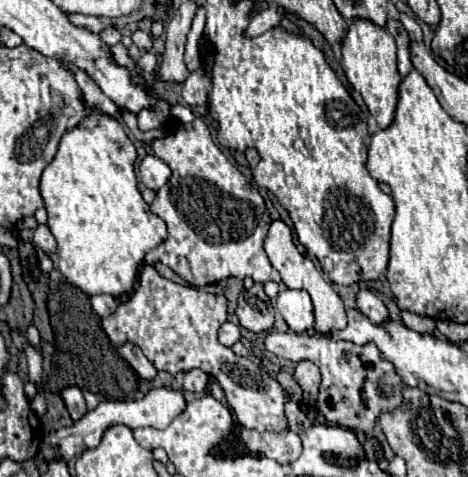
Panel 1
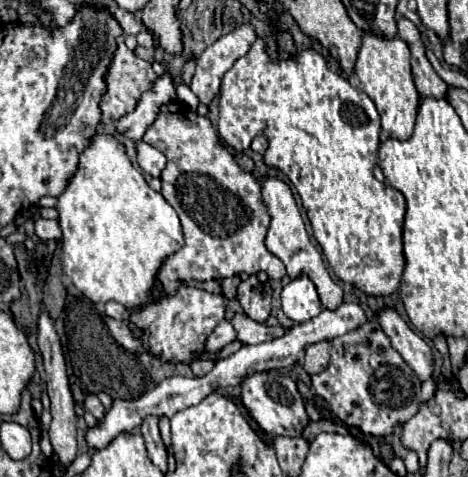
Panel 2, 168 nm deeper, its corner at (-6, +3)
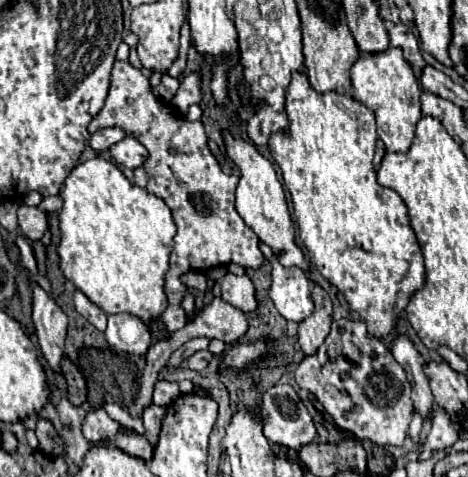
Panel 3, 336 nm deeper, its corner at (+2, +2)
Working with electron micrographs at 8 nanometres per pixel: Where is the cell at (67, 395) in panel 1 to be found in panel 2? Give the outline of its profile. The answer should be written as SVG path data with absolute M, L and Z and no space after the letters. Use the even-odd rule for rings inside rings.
M88 395L86 397L86 401L84 401L84 419L86 419L86 425L88 427L92 427L92 425L96 425L96 421L102 421L104 419L104 413L106 413L106 409L104 409L104 405L100 403L100 399L96 397L96 395Z

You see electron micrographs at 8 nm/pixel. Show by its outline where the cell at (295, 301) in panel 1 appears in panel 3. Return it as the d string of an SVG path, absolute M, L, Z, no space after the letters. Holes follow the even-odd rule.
M260 242L260 248L264 254L268 254L272 264L272 286L270 286L270 298L276 306L276 310L290 322L302 322L308 318L314 310L314 302L310 298L310 282L308 276L292 266L284 268L276 258L272 256L272 250Z

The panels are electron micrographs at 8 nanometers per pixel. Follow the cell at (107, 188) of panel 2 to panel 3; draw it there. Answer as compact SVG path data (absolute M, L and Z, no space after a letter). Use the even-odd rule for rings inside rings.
M102 156L78 164L66 178L60 196L64 206L58 214L62 232L58 256L64 278L106 314L128 312L140 320L160 316L164 312L164 274L168 272L168 258L176 236L176 224L164 200L130 182L110 160Z

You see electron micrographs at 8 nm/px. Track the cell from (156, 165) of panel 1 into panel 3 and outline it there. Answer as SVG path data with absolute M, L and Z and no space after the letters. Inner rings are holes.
M126 136L122 142L114 144L110 148L110 154L114 156L114 160L118 164L122 164L122 166L126 166L130 170L140 168L148 158L148 150L140 142L136 142L134 136Z

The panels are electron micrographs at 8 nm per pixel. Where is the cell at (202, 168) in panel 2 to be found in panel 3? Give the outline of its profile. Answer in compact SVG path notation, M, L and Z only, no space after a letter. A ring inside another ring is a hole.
M128 60L114 62L110 90L104 108L90 122L88 132L96 132L102 126L108 126L108 110L112 112L112 126L120 126L138 138L146 150L148 160L144 170L148 174L146 190L162 198L172 210L172 218L178 226L174 236L174 250L170 254L170 270L164 278L164 292L168 306L162 314L162 320L170 332L180 330L186 324L184 312L180 306L184 284L182 276L192 270L208 270L214 266L240 264L244 268L260 268L268 260L260 250L260 240L242 216L234 208L234 192L238 186L238 176L228 176L222 172L218 160L206 144L206 134L202 122L190 122L180 116L170 104L154 96L150 80L134 68Z

